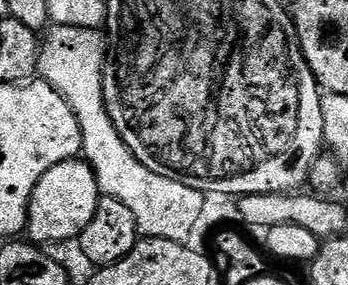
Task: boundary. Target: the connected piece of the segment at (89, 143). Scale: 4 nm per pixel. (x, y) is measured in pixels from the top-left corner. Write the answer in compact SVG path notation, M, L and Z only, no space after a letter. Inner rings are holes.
M55 25L42 36L37 75L42 82L57 89L69 109L73 109L73 117L77 117L77 125L81 125L81 155L94 169L100 192L128 207L133 221L137 221L140 236L186 243L201 214L204 192L153 173L153 169L143 167L129 145L125 145L105 105L103 66L106 60L107 36L102 30Z

